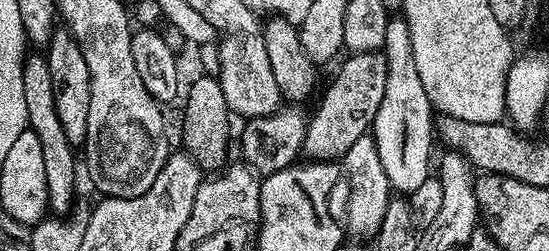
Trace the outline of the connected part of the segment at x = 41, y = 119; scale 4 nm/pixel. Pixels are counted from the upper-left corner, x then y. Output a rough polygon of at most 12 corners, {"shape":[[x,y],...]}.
{"shape":[[43,53],[25,57],[22,92],[42,144],[48,209],[73,209],[78,154],[54,108]]}

